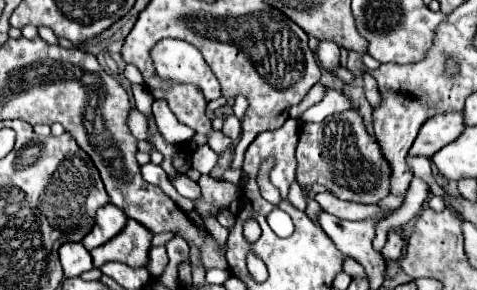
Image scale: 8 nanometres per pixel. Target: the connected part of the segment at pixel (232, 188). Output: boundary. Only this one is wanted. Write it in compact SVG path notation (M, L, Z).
M202 175L198 179L198 185L202 189L202 199L196 201L196 211L200 217L212 213L216 215L220 209L228 207L232 201L240 197L240 187L228 181L216 181L210 175Z

